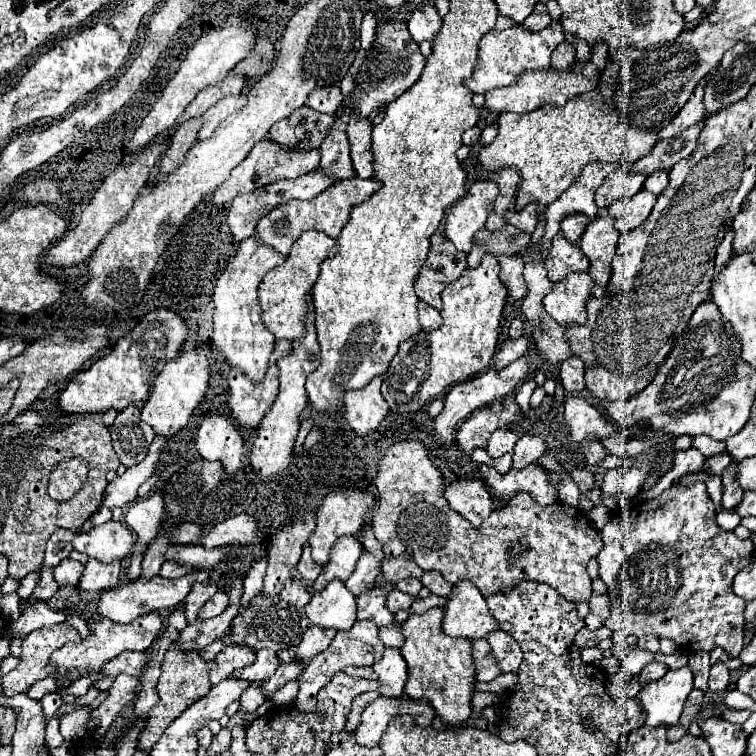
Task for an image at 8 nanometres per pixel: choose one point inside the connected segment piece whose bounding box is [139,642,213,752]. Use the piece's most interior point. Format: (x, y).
(183, 681)

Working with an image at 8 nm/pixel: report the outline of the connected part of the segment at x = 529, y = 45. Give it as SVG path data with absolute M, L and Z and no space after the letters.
M559 22L539 30L539 32L527 32L521 26L513 26L507 30L491 30L481 38L479 44L479 62L469 80L465 80L465 88L469 88L475 94L485 94L491 88L501 88L517 82L517 78L525 70L547 70L551 68L551 52L557 44L565 42L565 34Z

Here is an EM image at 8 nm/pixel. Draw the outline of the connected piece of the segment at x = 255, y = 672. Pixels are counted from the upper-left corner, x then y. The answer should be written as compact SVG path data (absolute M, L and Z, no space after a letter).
M261 648L255 652L257 654L257 660L241 670L237 670L235 674L231 676L237 676L237 678L245 678L245 680L251 680L251 682L263 682L267 678L271 678L277 668L281 664L287 664L291 658L289 650L271 650L271 648Z

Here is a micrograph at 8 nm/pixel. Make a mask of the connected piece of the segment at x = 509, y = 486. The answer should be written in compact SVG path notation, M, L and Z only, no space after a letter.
M481 464L481 476L493 488L495 498L507 506L511 496L519 492L527 492L539 506L549 506L557 502L557 490L549 484L549 474L539 464L529 464L521 470L509 470L507 474L499 474L495 466Z

